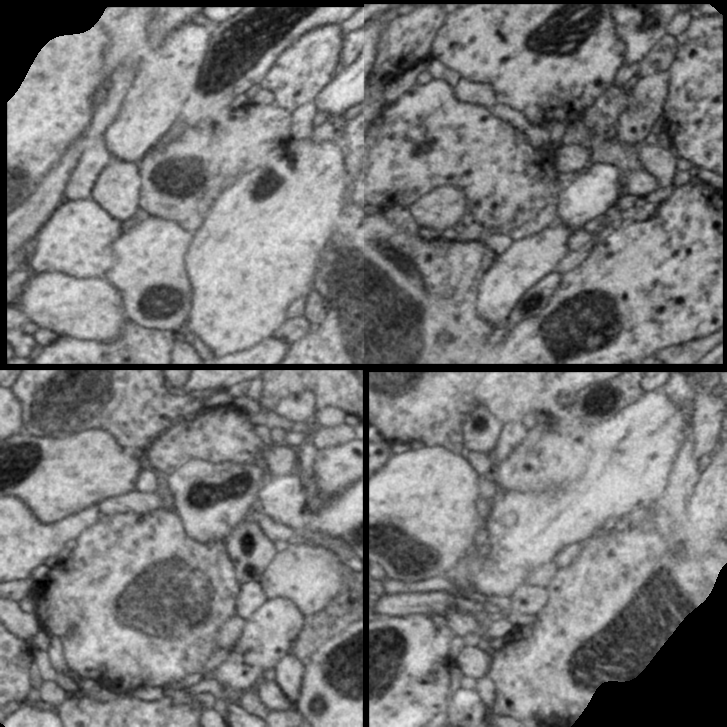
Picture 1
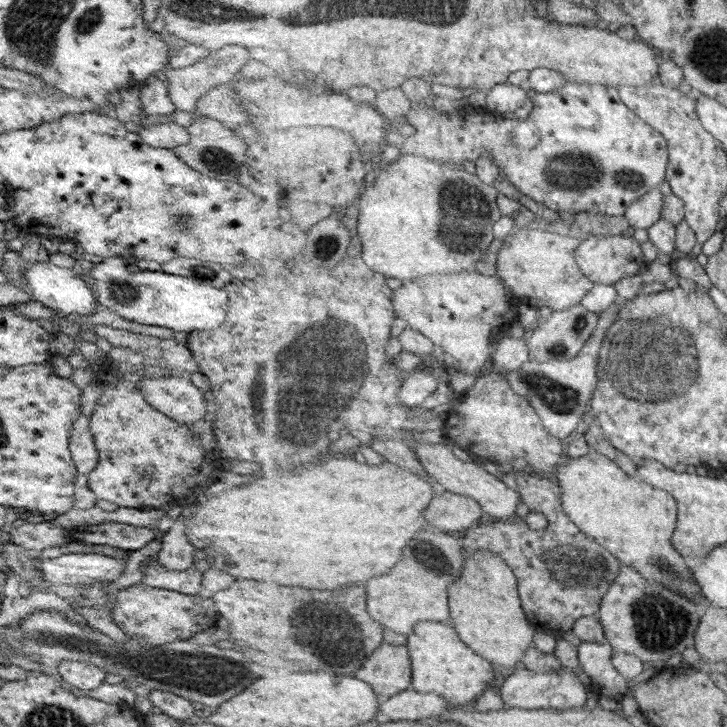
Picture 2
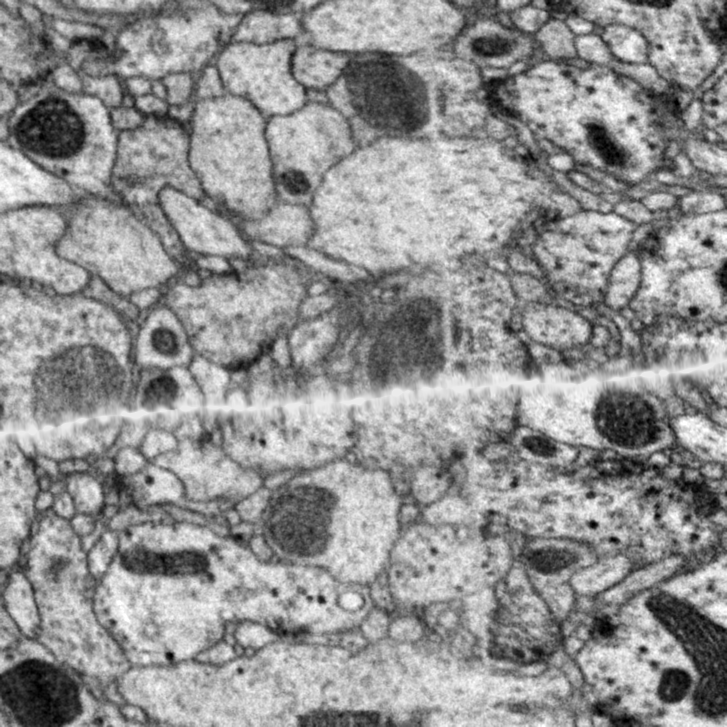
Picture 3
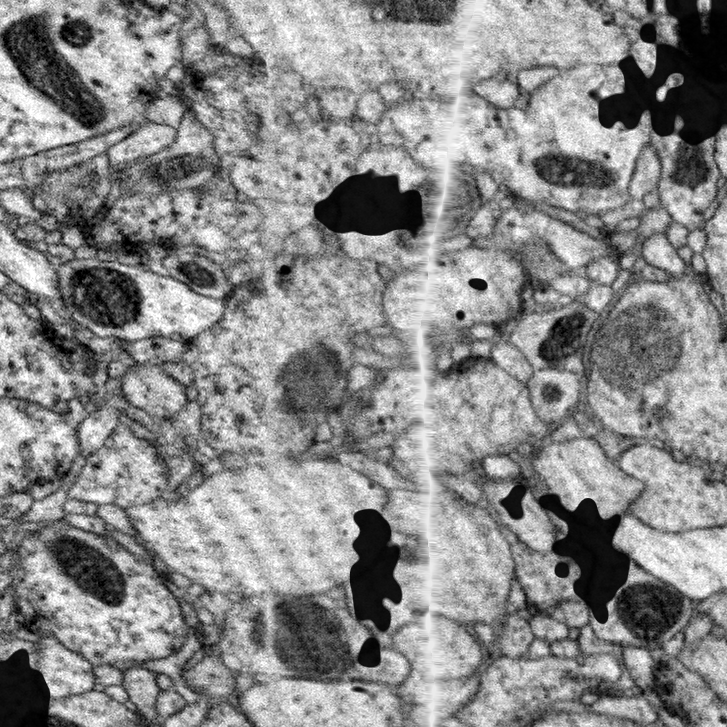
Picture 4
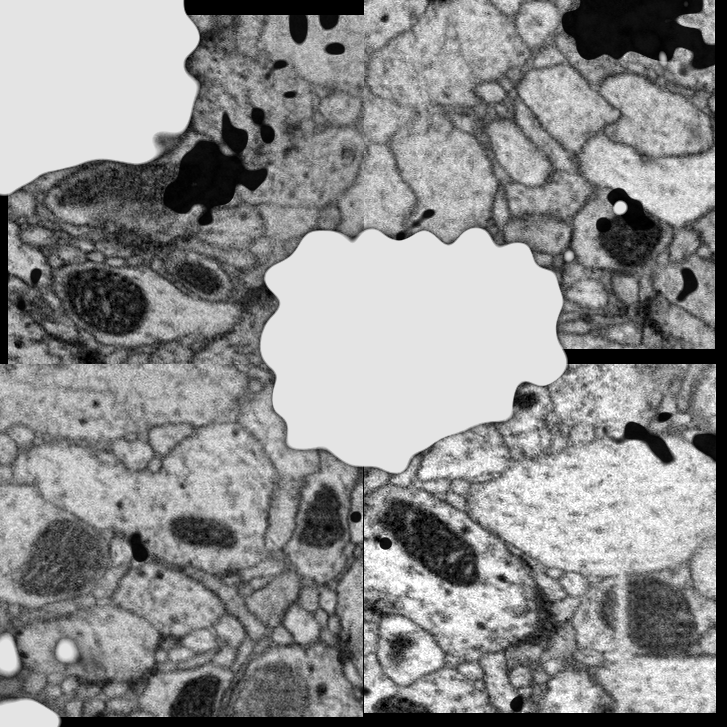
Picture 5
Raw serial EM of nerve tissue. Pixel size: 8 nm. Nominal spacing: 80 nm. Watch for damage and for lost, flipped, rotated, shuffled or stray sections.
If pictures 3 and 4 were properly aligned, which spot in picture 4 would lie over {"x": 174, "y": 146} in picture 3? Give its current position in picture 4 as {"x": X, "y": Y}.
{"x": 532, "y": 586}

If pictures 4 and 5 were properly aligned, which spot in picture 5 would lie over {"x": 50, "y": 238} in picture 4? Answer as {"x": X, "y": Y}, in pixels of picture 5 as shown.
{"x": 59, "y": 245}

